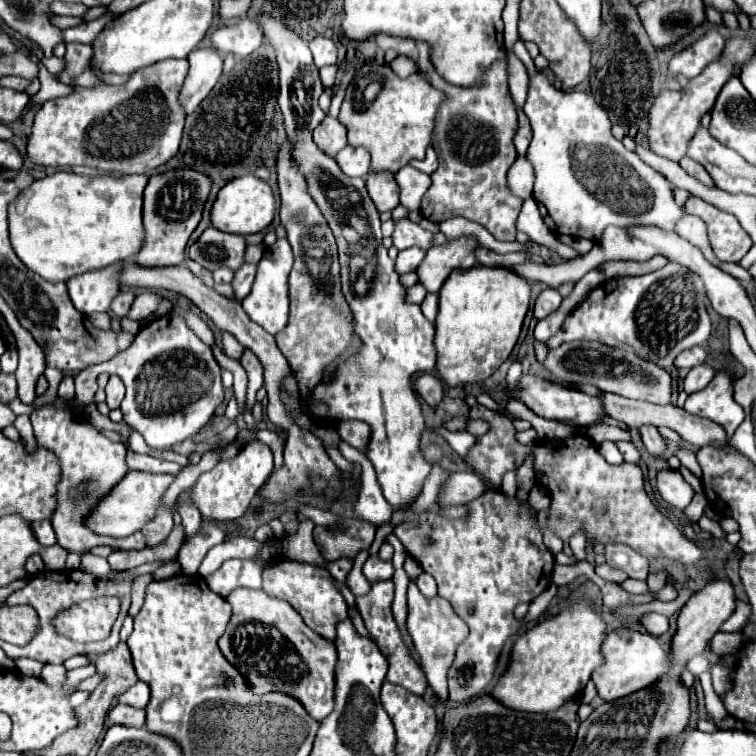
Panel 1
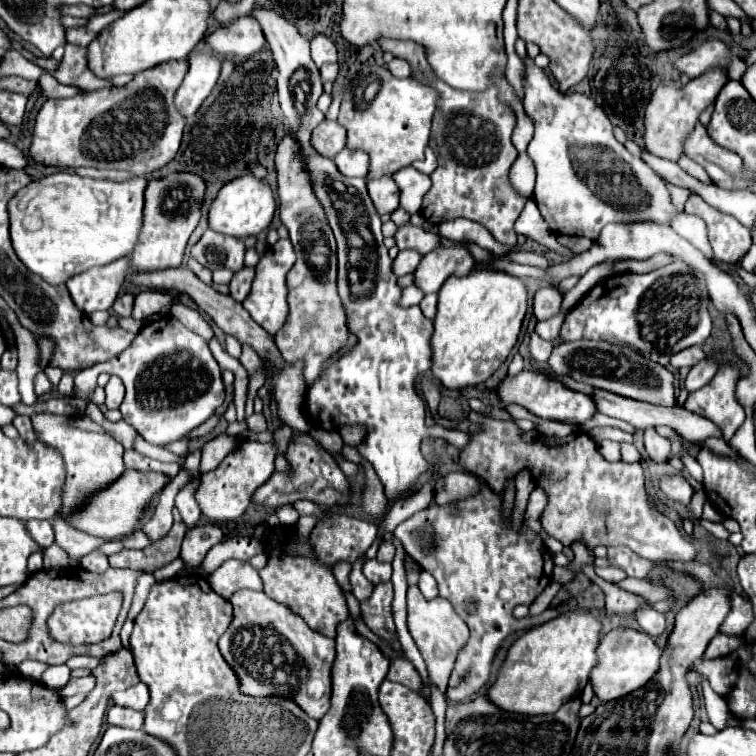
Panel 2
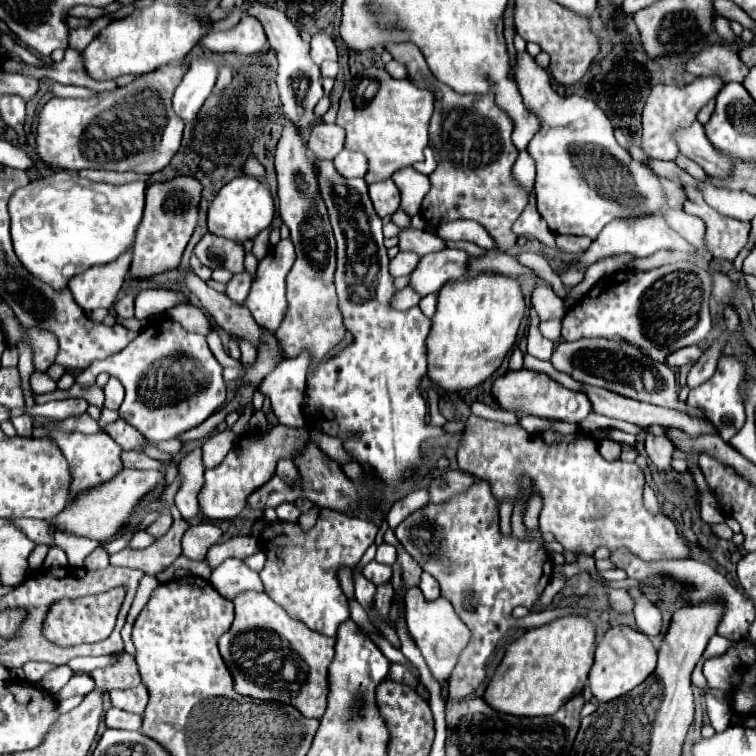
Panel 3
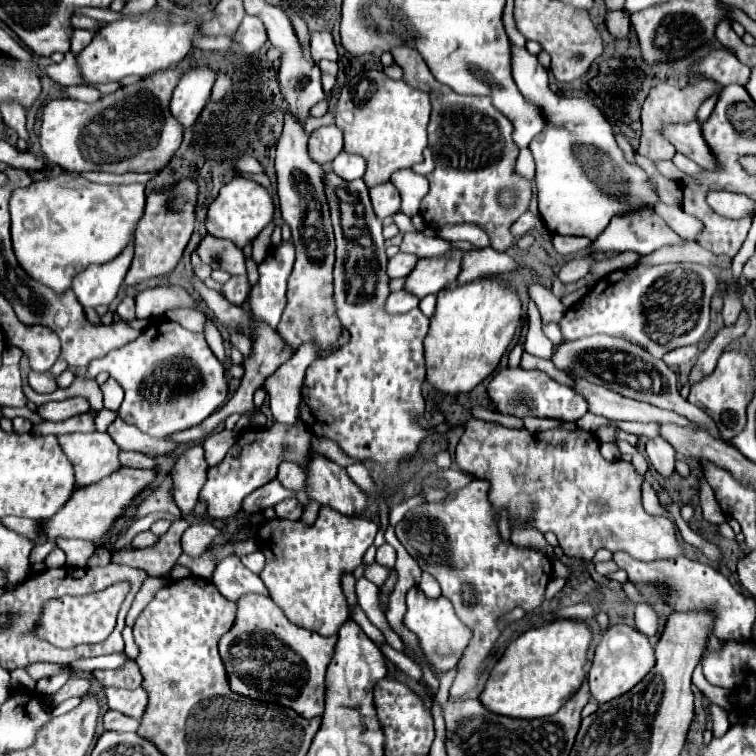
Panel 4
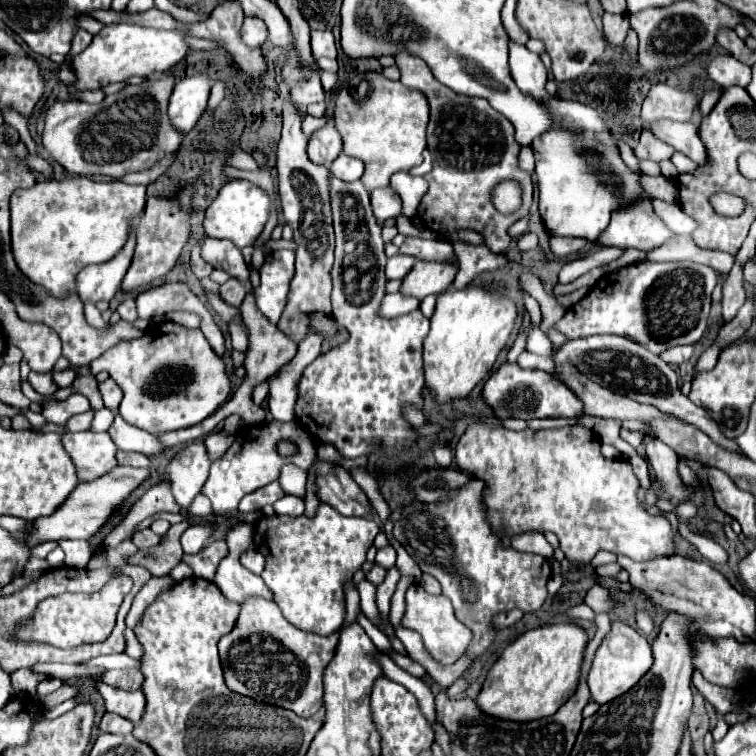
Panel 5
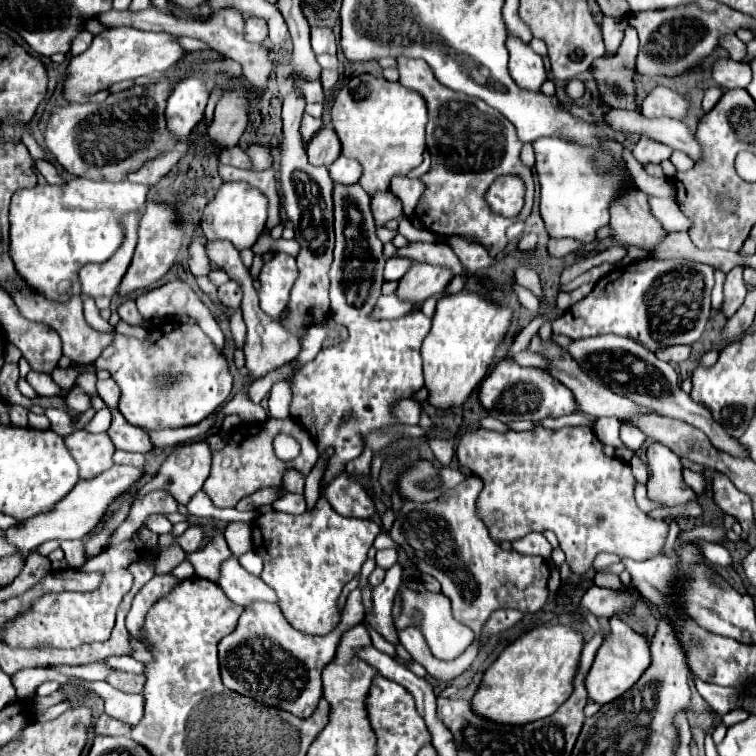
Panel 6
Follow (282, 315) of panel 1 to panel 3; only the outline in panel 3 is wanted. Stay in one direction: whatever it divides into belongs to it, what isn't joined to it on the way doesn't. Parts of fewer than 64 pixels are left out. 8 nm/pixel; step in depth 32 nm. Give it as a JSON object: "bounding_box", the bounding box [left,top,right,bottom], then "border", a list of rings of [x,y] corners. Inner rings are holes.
{"bounding_box":[244,239,296,332],"border":[[[282,239],[277,245],[272,246],[272,252],[260,260],[256,268],[256,280],[252,284],[252,290],[244,306],[252,312],[252,318],[268,332],[276,332],[278,324],[282,324],[284,320],[284,312],[288,308],[286,306],[286,274],[290,272],[295,260],[296,252],[291,240]]]}

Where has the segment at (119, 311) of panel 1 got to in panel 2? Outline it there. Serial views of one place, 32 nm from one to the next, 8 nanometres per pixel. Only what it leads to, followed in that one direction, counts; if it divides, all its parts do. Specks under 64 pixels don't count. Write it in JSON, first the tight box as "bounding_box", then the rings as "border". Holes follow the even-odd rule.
{"bounding_box":[112,292,134,316],"border":[[[130,292],[120,294],[120,296],[114,300],[114,304],[112,304],[112,312],[114,312],[116,316],[130,316],[130,312],[132,312],[132,302],[134,302],[134,294],[130,294]]]}

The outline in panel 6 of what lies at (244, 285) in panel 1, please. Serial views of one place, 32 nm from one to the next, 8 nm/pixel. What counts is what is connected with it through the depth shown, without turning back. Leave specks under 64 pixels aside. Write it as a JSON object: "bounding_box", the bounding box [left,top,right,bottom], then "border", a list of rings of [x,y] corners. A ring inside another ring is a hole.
{"bounding_box":[216,280,242,308],"border":[[[228,280],[226,284],[222,284],[218,288],[218,294],[216,294],[216,300],[228,308],[240,308],[240,302],[242,302],[242,288],[238,282],[234,280]]]}

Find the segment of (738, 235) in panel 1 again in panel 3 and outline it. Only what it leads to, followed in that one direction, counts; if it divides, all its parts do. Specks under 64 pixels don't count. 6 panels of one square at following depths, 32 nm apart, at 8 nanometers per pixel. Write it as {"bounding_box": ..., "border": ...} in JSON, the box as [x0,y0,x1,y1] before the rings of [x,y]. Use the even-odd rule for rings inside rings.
{"bounding_box":[684,186,750,260],"border":[[[688,186],[688,200],[684,204],[684,212],[696,214],[706,222],[706,244],[712,252],[714,258],[718,260],[736,260],[736,256],[744,250],[748,244],[748,234],[750,234],[750,224],[744,224],[736,218],[722,216],[714,208],[710,208],[702,194]]]}

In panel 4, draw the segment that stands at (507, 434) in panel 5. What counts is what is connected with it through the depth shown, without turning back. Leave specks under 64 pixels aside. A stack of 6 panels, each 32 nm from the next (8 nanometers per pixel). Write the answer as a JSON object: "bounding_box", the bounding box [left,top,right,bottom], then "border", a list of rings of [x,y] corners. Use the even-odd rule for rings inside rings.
{"bounding_box":[456,418,684,560],"border":[[[470,418],[464,426],[464,434],[456,448],[456,464],[462,472],[472,478],[490,482],[490,502],[498,512],[502,506],[510,508],[510,520],[516,516],[520,524],[526,526],[526,518],[530,510],[534,510],[532,526],[544,532],[554,532],[558,544],[564,554],[574,558],[590,560],[598,548],[606,548],[610,552],[624,550],[632,558],[638,560],[660,560],[660,558],[676,558],[684,556],[684,546],[676,536],[676,524],[666,516],[652,516],[642,508],[642,476],[636,472],[632,462],[614,460],[608,462],[600,454],[600,442],[592,432],[576,428],[574,432],[566,432],[560,428],[530,434],[526,428],[506,428],[496,422],[484,422],[478,418]]]}

